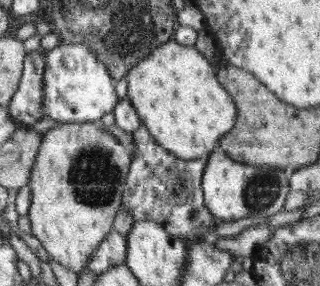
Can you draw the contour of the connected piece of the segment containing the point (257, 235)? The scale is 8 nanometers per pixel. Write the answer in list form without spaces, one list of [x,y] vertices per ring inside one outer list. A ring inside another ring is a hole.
[[[258,224],[246,228],[235,237],[217,239],[215,246],[239,258],[249,257],[253,255],[254,250],[265,245],[273,234],[273,230]]]

